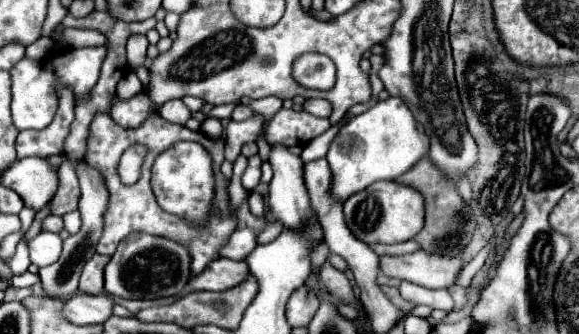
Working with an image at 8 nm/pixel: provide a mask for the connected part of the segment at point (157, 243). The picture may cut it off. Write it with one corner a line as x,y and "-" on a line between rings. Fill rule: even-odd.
130,233
112,255
104,271
104,289
124,299
154,299
184,293
190,281
190,251
186,245
148,233

